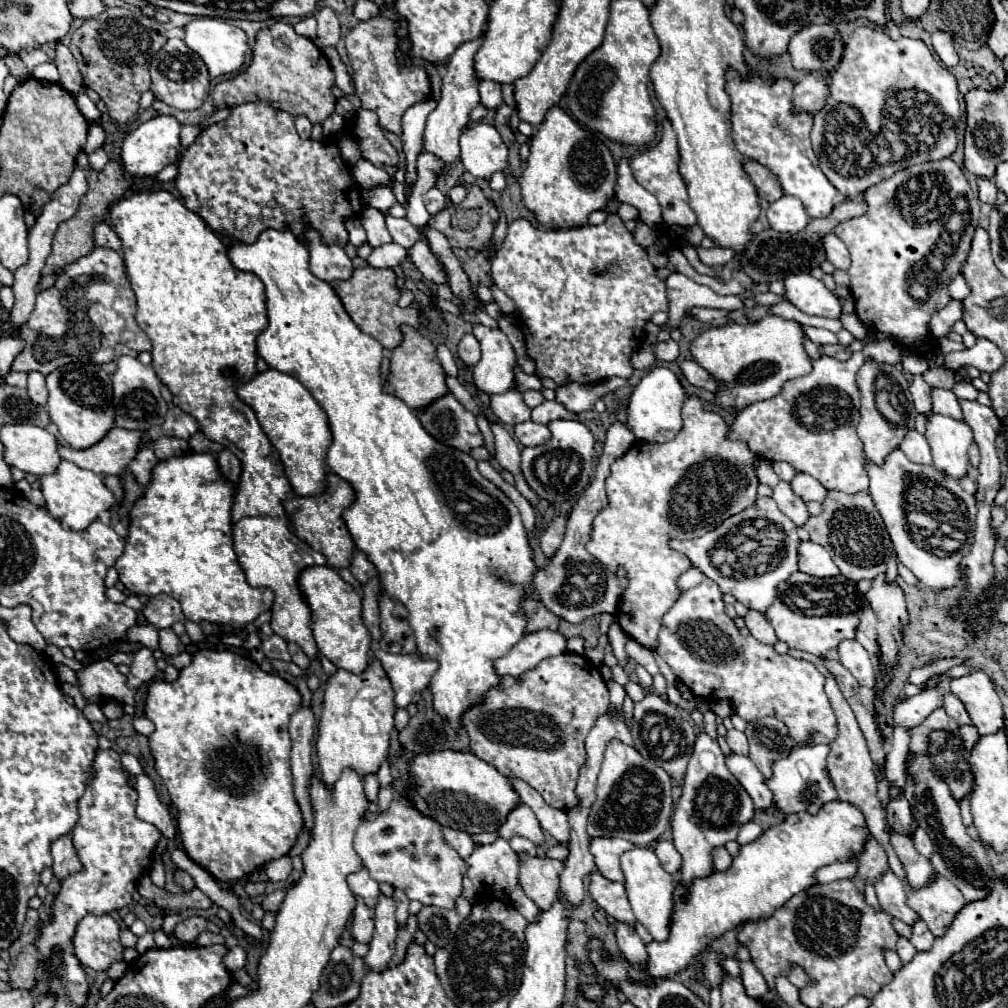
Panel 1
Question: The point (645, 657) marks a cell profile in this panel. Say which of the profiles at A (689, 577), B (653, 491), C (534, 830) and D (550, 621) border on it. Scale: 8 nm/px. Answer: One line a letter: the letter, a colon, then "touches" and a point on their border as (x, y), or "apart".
A: apart
B: touches (640, 643)
C: apart
D: apart

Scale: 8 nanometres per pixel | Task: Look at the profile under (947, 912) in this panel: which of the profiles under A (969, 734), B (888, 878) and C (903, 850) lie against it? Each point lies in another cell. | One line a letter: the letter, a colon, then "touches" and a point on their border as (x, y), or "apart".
A: apart
B: touches (908, 905)
C: touches (923, 886)

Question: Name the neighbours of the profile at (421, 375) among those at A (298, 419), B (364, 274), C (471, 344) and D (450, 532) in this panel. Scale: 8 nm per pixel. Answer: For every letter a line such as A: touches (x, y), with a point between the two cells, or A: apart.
A: apart
B: touches (401, 333)
C: apart
D: touches (396, 396)

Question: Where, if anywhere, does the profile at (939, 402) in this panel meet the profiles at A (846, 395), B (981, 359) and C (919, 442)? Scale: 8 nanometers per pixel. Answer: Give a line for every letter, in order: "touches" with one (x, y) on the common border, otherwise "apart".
A: apart
B: apart
C: apart

